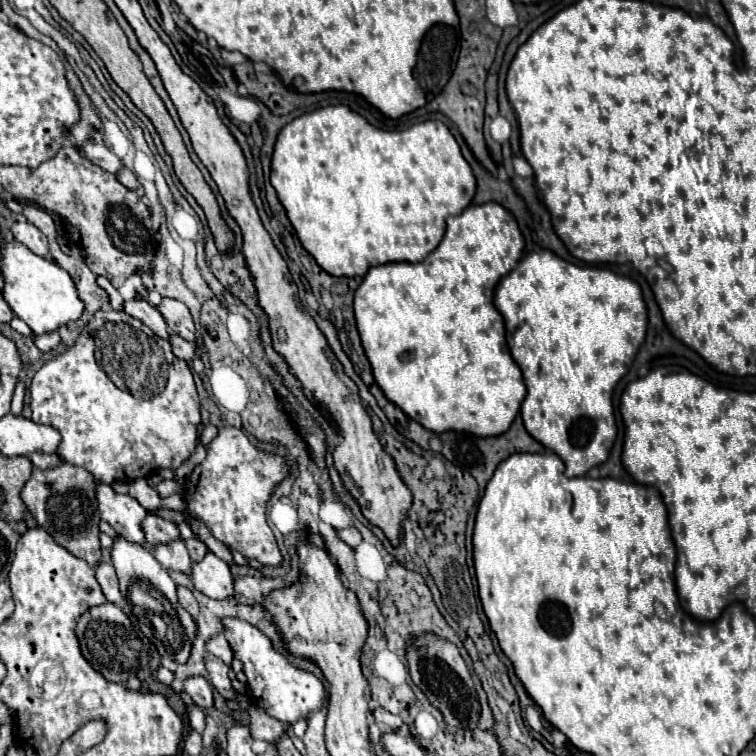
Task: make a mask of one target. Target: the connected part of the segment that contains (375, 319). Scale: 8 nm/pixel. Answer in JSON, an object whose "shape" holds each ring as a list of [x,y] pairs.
{"shape":[[[484,203],[484,205],[470,205],[466,207],[460,215],[448,217],[448,227],[446,235],[440,241],[440,245],[422,261],[422,263],[386,263],[380,267],[372,267],[360,287],[356,289],[354,295],[354,315],[356,315],[356,329],[362,339],[364,353],[372,365],[372,375],[376,385],[382,389],[386,399],[394,403],[398,409],[402,409],[412,421],[420,423],[424,429],[434,431],[434,433],[444,433],[444,431],[466,431],[478,437],[496,437],[502,435],[510,429],[514,417],[520,411],[520,405],[526,397],[526,387],[522,381],[522,373],[514,359],[510,357],[508,345],[506,345],[506,333],[504,333],[504,321],[498,309],[494,307],[494,287],[496,283],[518,263],[520,255],[524,249],[524,237],[514,221],[514,217],[498,203]]]}

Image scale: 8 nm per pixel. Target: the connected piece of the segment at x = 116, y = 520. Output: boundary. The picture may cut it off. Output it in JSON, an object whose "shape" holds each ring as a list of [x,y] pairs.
{"shape":[[[96,481],[96,501],[98,511],[104,521],[108,521],[126,539],[144,545],[144,533],[140,521],[148,513],[134,497],[116,493],[110,485]]]}

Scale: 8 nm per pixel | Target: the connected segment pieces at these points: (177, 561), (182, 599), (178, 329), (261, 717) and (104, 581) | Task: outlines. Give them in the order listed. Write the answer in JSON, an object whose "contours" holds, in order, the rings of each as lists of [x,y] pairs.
{"contours":[[[[176,539],[176,543],[160,543],[160,547],[154,547],[154,559],[164,567],[164,569],[174,569],[174,571],[190,571],[190,555],[184,545],[184,539]]],[[[178,587],[178,603],[196,619],[198,617],[198,603],[192,595],[192,591],[188,591],[186,587]]],[[[164,297],[158,303],[158,311],[164,315],[168,327],[172,327],[172,333],[180,335],[186,341],[194,341],[194,337],[196,337],[194,321],[192,321],[192,315],[184,303]]],[[[250,707],[250,735],[254,739],[262,739],[262,741],[268,741],[268,743],[274,743],[278,737],[284,735],[286,731],[286,725],[280,723],[278,719],[272,719],[264,709],[260,707]]],[[[100,563],[96,567],[96,581],[102,587],[102,593],[110,603],[114,603],[114,605],[124,605],[126,603],[120,589],[118,589],[116,571],[114,571],[114,567],[110,563]]]]}

